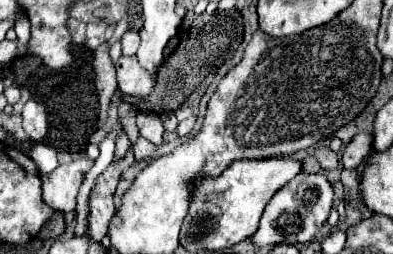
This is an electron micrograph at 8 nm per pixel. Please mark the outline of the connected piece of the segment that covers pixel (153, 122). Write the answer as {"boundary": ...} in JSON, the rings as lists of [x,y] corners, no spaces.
{"boundary":[[[137,113],[137,127],[139,127],[139,133],[151,141],[153,145],[163,145],[163,125],[161,125],[161,119],[159,115],[155,113]]]}

